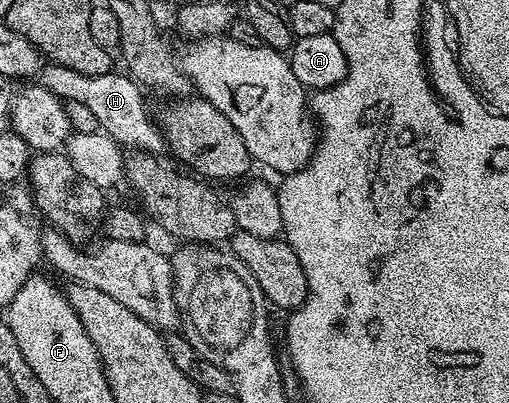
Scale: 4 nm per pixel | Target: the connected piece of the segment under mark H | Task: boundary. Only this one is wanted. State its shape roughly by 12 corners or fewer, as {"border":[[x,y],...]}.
{"border":[[45,63],[38,83],[82,102],[128,150],[165,151],[131,76]]}

